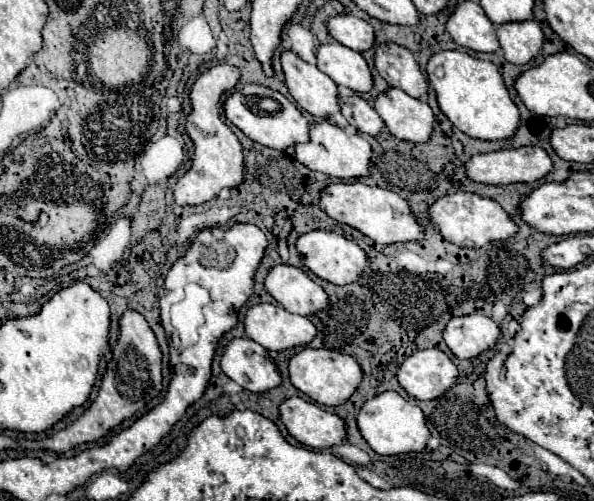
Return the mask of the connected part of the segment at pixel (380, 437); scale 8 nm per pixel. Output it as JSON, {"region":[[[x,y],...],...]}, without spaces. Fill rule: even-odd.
{"region":[[[384,391],[384,393],[368,399],[362,405],[356,423],[358,423],[360,435],[366,439],[366,443],[372,447],[372,451],[378,455],[400,455],[400,453],[428,449],[426,443],[430,439],[430,431],[426,427],[422,409],[408,403],[396,391]]]}

